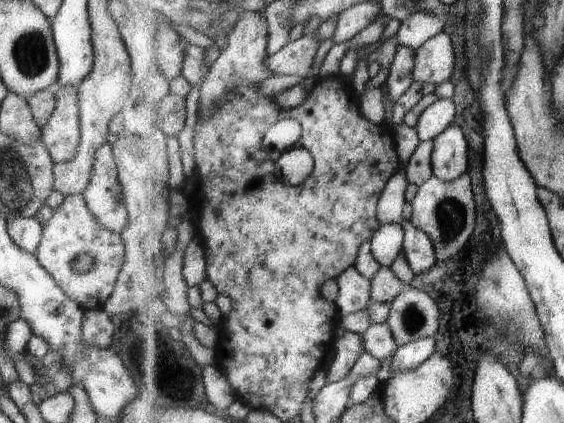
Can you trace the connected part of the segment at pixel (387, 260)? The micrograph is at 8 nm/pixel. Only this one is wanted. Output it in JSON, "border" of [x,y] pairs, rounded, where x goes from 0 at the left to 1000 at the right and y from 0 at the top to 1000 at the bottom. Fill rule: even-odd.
{"border":[[[679,532],[660,570],[661,603],[676,626],[691,636],[715,598],[718,546],[707,532]]]}

